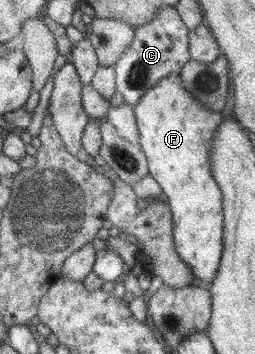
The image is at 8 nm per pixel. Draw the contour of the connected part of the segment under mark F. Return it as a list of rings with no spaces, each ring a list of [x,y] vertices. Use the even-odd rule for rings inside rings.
[[[180,75],[178,76],[166,76],[166,78],[158,81],[155,88],[150,88],[146,92],[138,104],[134,106],[134,115],[137,123],[137,130],[139,132],[139,145],[141,146],[142,152],[148,161],[149,175],[156,179],[157,184],[160,186],[162,192],[167,196],[167,206],[170,207],[172,213],[173,222],[173,239],[176,247],[176,252],[180,255],[180,258],[192,269],[196,278],[203,280],[202,286],[209,286],[213,282],[213,278],[216,276],[220,259],[223,251],[223,207],[222,207],[222,192],[216,184],[216,179],[213,177],[211,171],[211,142],[214,133],[218,131],[218,127],[222,125],[222,115],[218,112],[210,112],[206,110],[206,107],[200,106],[190,92],[184,90],[182,82],[180,82]]]

